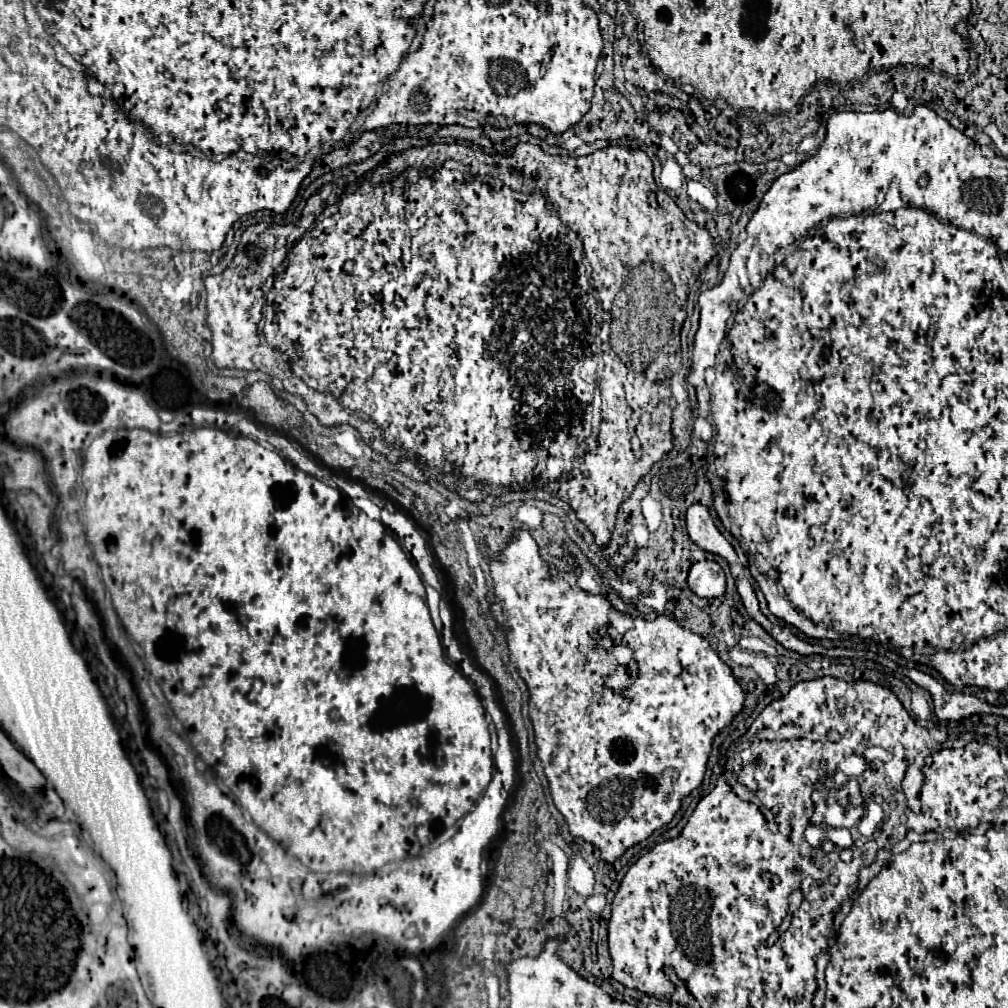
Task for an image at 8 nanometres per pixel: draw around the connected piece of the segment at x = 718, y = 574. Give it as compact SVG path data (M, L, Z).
M714 560L694 562L688 572L688 586L696 596L718 598L726 588L724 570Z

